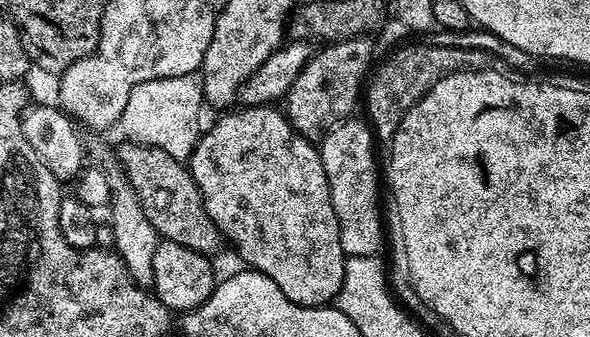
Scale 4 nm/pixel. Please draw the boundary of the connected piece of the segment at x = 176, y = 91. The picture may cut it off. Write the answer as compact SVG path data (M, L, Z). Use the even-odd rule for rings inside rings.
M198 72L149 79L137 87L129 95L129 103L125 103L121 130L128 141L136 141L142 145L155 145L161 151L173 155L173 159L186 162L195 144L199 142L199 112L205 109L203 99L203 78Z

